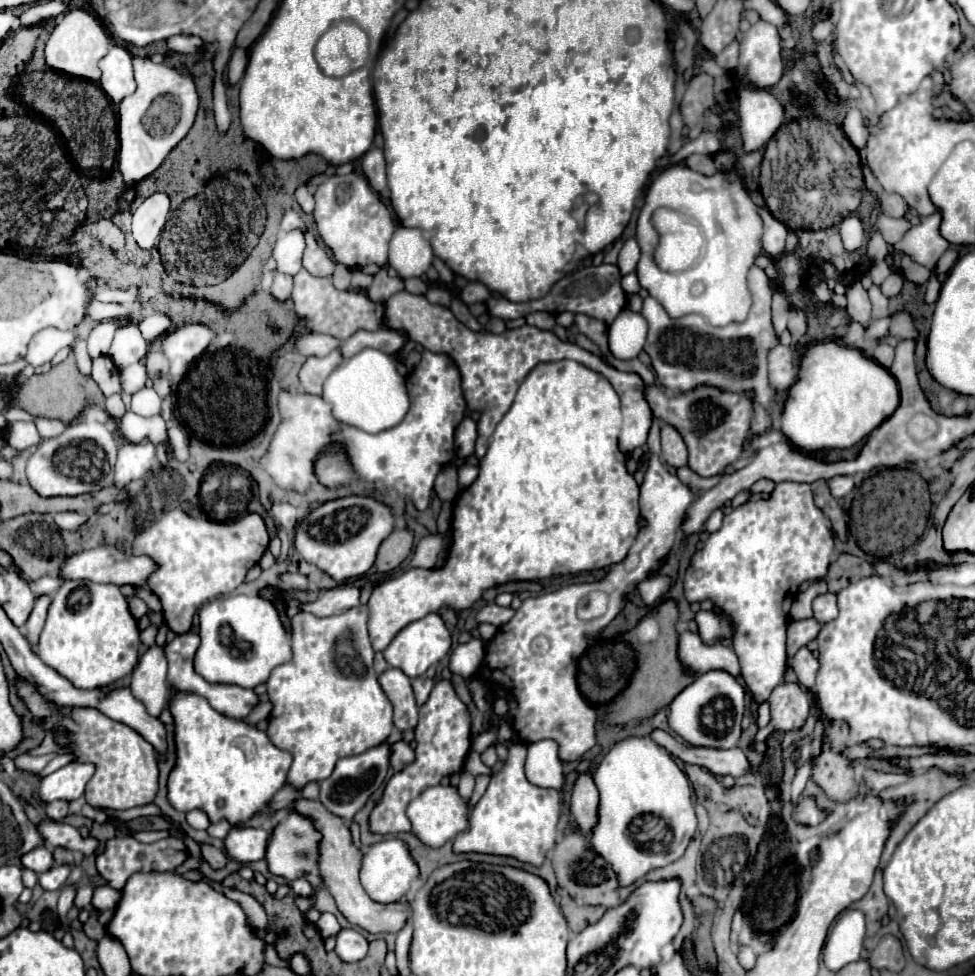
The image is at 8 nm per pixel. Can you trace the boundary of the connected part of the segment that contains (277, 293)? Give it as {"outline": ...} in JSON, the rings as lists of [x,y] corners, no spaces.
{"outline":[[[275,273],[271,295],[279,301],[287,301],[291,297],[291,289],[293,289],[293,277],[285,273]]]}

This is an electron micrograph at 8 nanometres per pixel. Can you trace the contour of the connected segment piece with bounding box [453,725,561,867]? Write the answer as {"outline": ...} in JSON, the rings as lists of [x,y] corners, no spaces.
{"outline":[[[503,725],[499,729],[499,739],[509,747],[509,759],[499,773],[491,775],[491,783],[479,803],[469,815],[469,829],[453,839],[453,853],[489,853],[513,857],[521,863],[531,863],[541,867],[545,855],[555,845],[557,821],[561,811],[561,799],[555,789],[541,789],[527,781],[525,777],[525,755],[523,743],[513,739],[513,729]]]}

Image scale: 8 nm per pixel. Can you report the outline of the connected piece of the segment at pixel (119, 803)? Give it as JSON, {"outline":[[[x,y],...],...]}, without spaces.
{"outline":[[[75,709],[71,713],[71,717],[79,723],[81,729],[77,729],[71,737],[61,737],[57,739],[59,745],[69,745],[75,743],[75,753],[77,753],[77,761],[87,761],[87,763],[95,763],[95,775],[89,781],[87,789],[85,789],[85,799],[91,807],[101,807],[101,809],[109,809],[109,811],[123,811],[123,809],[131,809],[137,805],[147,805],[153,801],[155,793],[157,793],[157,759],[155,759],[155,747],[151,743],[147,743],[139,733],[135,733],[133,729],[129,729],[123,723],[111,721],[109,717],[105,717],[103,713],[95,711],[95,709]]]}

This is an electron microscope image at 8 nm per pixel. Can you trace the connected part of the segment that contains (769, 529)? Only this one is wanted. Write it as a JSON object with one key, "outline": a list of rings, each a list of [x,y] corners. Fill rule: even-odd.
{"outline":[[[777,483],[777,487],[771,491],[767,499],[751,499],[733,513],[729,513],[723,519],[723,527],[719,533],[711,533],[711,537],[705,541],[705,549],[697,551],[691,559],[687,577],[685,577],[685,597],[693,601],[705,601],[711,599],[715,607],[725,611],[733,617],[737,625],[737,633],[733,637],[733,649],[741,661],[741,677],[747,683],[749,691],[755,695],[757,701],[763,701],[771,695],[771,691],[779,685],[785,673],[785,631],[789,621],[789,609],[793,603],[793,581],[795,581],[795,595],[799,591],[799,585],[805,581],[823,579],[827,575],[831,555],[835,551],[833,543],[833,531],[829,517],[815,505],[813,491],[809,483]],[[741,589],[749,589],[755,597],[753,601],[743,601],[749,597],[741,597]]]}

